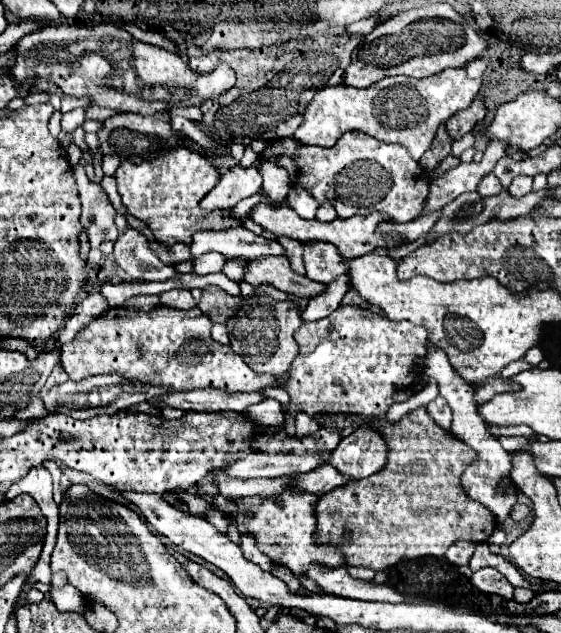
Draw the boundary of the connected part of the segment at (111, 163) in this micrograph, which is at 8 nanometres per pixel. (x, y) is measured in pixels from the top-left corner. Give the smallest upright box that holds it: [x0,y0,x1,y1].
[102,154,121,176]

